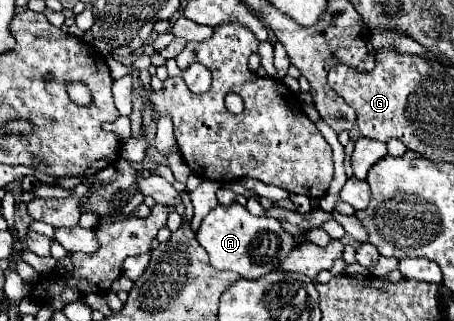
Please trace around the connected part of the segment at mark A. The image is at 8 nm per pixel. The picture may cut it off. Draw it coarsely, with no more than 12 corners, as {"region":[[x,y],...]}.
{"region":[[217,205],[197,241],[211,267],[245,279],[295,247],[277,219]]}

